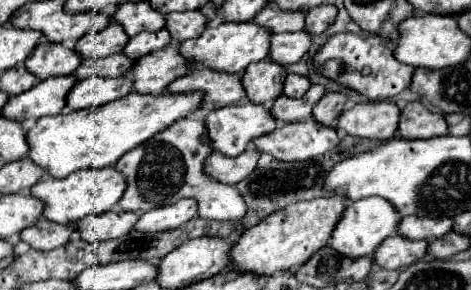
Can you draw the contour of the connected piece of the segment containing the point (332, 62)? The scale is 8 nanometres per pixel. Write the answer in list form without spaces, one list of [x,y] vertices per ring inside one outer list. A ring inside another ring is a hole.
[[[339,32],[327,38],[327,42],[317,50],[313,56],[313,64],[325,78],[335,80],[337,84],[351,88],[363,94],[369,100],[385,100],[397,96],[405,88],[409,88],[415,68],[395,60],[393,56],[395,44],[385,40],[377,34],[353,34],[353,32]]]

